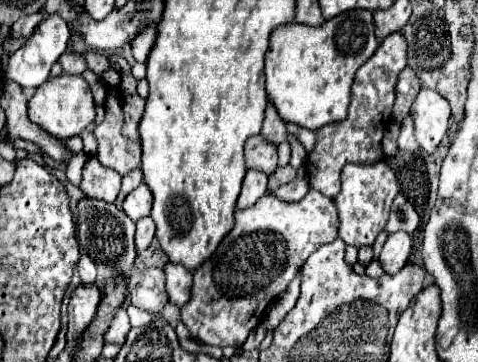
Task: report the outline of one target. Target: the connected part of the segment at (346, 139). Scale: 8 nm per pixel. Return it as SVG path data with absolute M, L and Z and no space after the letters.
M393 33L381 41L377 53L357 71L353 89L351 89L351 105L349 117L339 123L329 123L323 129L317 129L317 145L315 151L305 161L309 171L311 189L317 189L325 197L335 197L341 191L341 169L347 163L373 163L385 157L381 139L389 125L391 107L395 101L395 83L399 71L407 65L407 43L401 33Z

